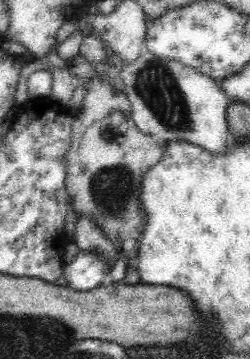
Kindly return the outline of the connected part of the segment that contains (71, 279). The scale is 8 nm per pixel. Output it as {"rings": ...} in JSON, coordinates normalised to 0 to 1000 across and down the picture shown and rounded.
{"rings":[[[320,699],[304,719],[252,741],[248,769],[264,797],[308,813],[348,813],[388,802],[436,758],[436,744],[400,713]]]}

